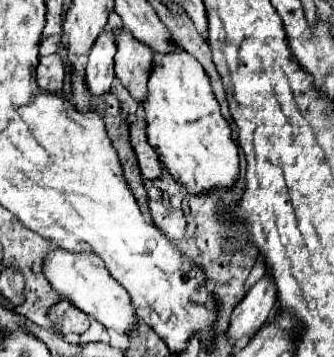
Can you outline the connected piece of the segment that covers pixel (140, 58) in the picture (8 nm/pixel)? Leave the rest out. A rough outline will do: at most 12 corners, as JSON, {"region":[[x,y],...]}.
{"region":[[124,27],[112,31],[116,77],[136,101],[146,97],[152,49]]}

